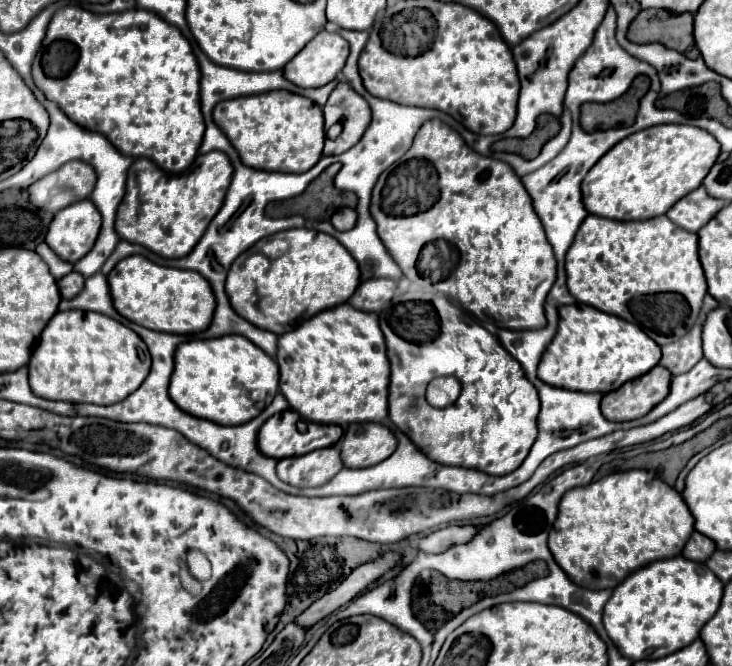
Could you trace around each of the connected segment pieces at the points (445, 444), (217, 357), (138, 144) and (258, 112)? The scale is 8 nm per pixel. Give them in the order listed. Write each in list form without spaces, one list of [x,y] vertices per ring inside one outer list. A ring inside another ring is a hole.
[[[406,292],[392,302],[398,306],[390,318],[400,318],[400,326],[392,326],[396,334],[390,330],[386,314],[380,312],[380,328],[392,366],[388,396],[388,418],[392,424],[434,462],[474,468],[492,476],[504,476],[516,470],[536,440],[536,416],[540,408],[536,388],[526,378],[518,360],[514,360],[486,328],[468,322],[466,318],[472,316],[442,294]],[[440,376],[454,376],[462,386],[458,400],[446,408],[430,406],[424,396],[428,382]]]
[[[240,334],[210,340],[188,340],[176,350],[170,398],[180,410],[196,418],[206,418],[226,426],[244,424],[256,418],[272,402],[276,390],[278,364]]]
[[[80,6],[60,8],[34,62],[34,82],[76,124],[104,134],[122,154],[152,158],[162,170],[178,174],[194,162],[204,136],[200,112],[198,60],[182,32],[150,10],[92,14]]]
[[[272,90],[258,96],[222,100],[214,112],[214,122],[234,144],[246,166],[274,172],[306,172],[322,158],[324,118],[320,106],[310,98],[288,90]]]

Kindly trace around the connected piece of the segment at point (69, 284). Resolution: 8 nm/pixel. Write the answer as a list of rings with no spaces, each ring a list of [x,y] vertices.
[[[70,272],[66,278],[58,280],[58,288],[62,298],[74,298],[84,288],[84,276],[78,272]]]

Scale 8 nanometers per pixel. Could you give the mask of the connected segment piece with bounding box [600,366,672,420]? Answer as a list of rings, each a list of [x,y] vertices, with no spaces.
[[[656,366],[642,378],[626,382],[618,390],[602,396],[600,408],[608,420],[634,420],[648,414],[670,392],[670,372]]]

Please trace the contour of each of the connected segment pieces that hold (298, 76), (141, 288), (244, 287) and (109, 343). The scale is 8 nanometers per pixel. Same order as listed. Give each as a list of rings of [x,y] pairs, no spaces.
[[[322,30],[286,66],[284,74],[302,88],[318,88],[336,80],[348,58],[348,42],[336,32]]]
[[[140,254],[120,260],[108,274],[108,284],[116,310],[124,318],[150,330],[172,334],[200,332],[208,328],[214,314],[214,292],[202,274],[160,266]]]
[[[292,228],[258,240],[228,270],[226,294],[236,314],[258,328],[284,334],[306,318],[348,302],[360,284],[358,264],[332,236],[312,228]]]
[[[66,310],[56,312],[54,318],[42,330],[40,342],[30,358],[30,388],[34,394],[46,400],[64,400],[64,402],[90,402],[90,404],[116,404],[130,396],[140,384],[146,380],[150,372],[150,352],[144,340],[130,330],[128,326],[120,324],[118,320],[90,310]]]

